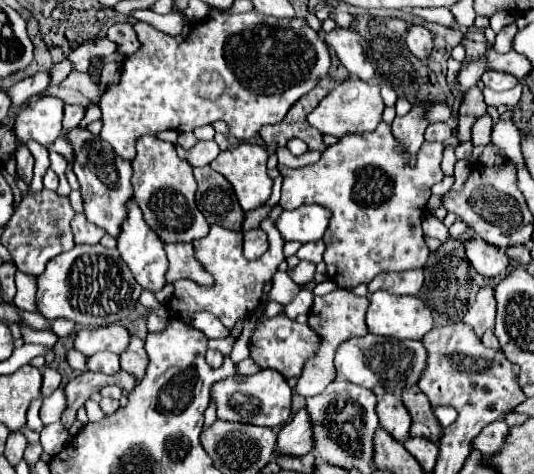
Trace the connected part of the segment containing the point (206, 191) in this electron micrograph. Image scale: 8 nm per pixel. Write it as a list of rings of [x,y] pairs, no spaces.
[[[210,166],[194,168],[194,178],[198,182],[198,210],[202,210],[208,224],[220,224],[228,230],[242,230],[244,210],[240,208],[230,182]]]

